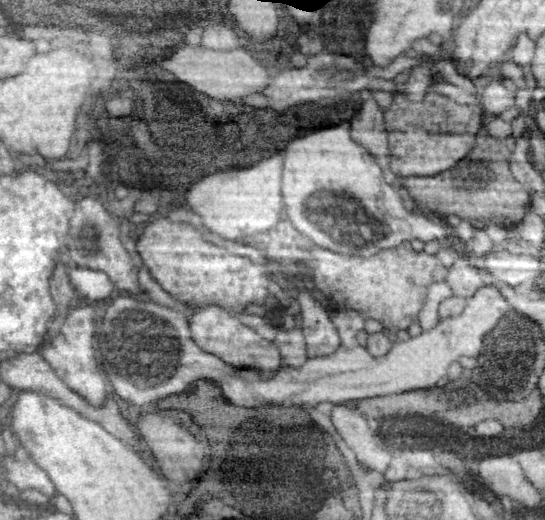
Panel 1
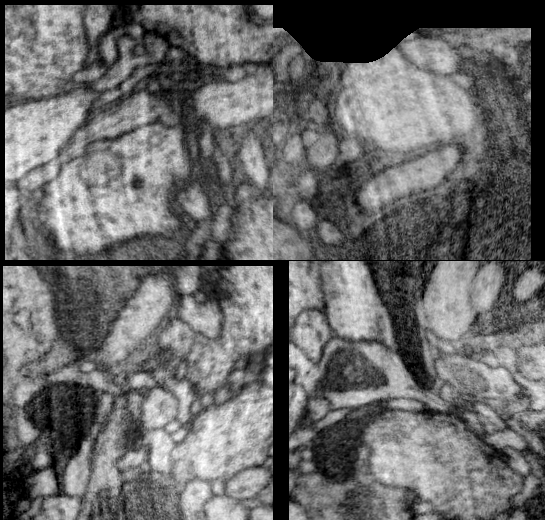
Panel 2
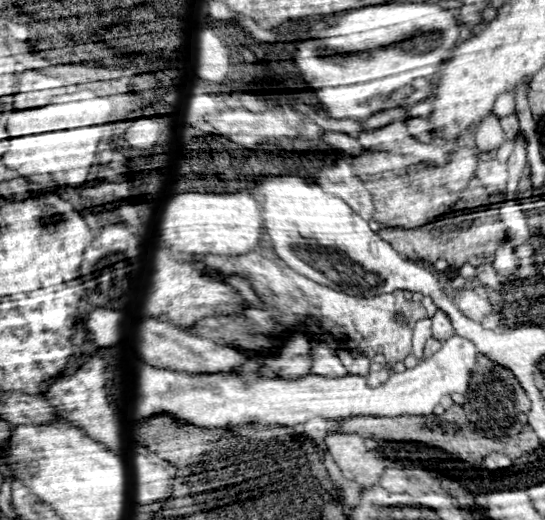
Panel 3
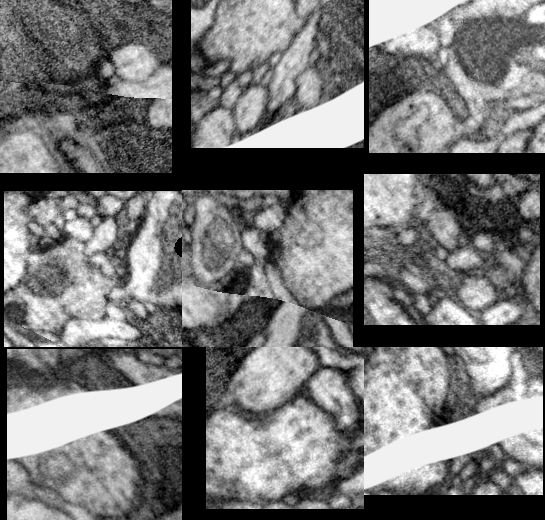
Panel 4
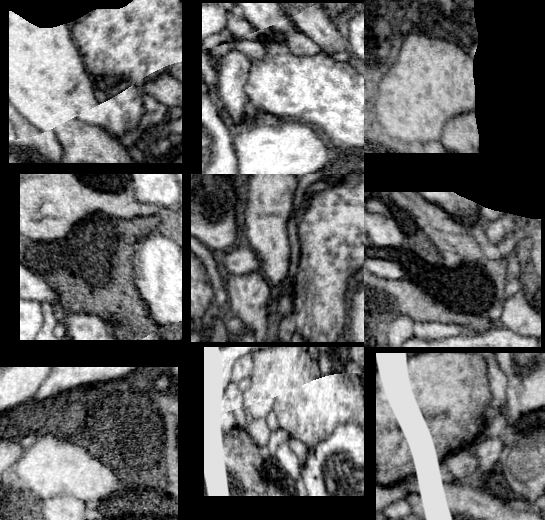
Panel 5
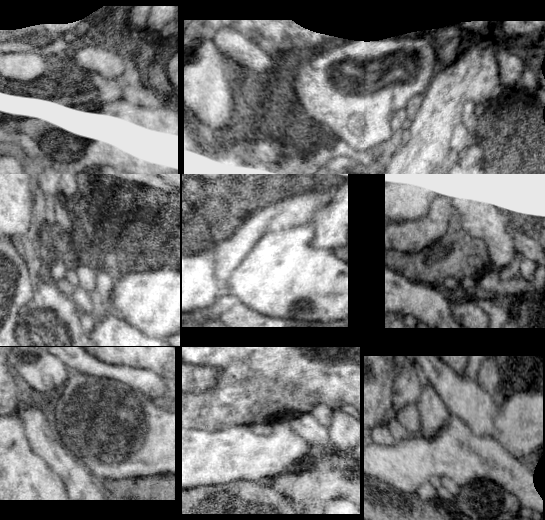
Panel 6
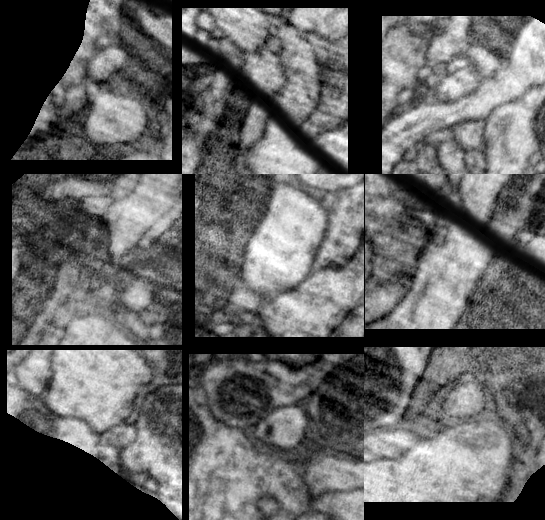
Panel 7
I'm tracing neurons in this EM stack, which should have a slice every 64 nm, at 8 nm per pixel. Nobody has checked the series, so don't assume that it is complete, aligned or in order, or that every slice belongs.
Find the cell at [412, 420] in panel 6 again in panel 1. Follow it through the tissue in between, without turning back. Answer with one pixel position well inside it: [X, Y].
[453, 307]

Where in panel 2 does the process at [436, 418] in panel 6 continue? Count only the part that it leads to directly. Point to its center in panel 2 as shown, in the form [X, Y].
[244, 485]

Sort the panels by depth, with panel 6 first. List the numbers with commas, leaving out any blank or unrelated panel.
6, 7, 3, 1, 5, 4, 2

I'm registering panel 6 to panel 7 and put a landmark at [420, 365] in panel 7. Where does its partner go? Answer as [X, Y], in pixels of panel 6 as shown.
[150, 464]

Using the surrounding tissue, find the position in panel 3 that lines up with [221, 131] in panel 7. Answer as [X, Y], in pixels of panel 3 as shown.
[284, 154]

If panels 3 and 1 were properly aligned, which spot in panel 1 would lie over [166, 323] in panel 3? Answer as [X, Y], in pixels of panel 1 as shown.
[216, 306]

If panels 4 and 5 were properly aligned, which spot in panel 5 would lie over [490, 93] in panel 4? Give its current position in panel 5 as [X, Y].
[487, 248]

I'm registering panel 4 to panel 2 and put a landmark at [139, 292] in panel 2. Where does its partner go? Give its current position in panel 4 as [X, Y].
[165, 416]

